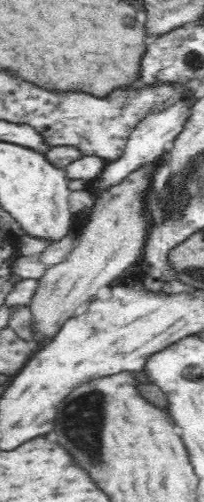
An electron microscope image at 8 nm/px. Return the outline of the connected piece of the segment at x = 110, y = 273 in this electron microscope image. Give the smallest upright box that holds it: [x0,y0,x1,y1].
[29,169,151,347]

